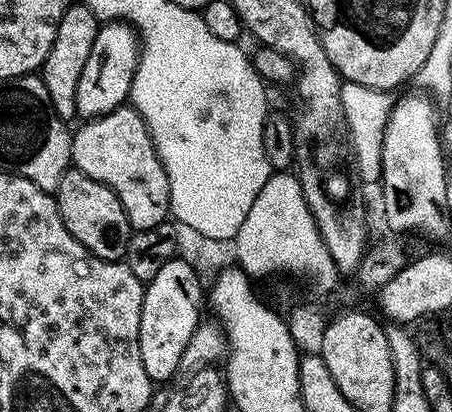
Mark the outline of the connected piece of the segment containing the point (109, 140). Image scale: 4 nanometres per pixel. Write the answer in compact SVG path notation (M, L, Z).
M123 105L99 119L87 119L70 141L70 158L77 170L112 189L120 199L134 231L152 229L167 222L170 215L168 177L154 151L145 121L133 106Z

